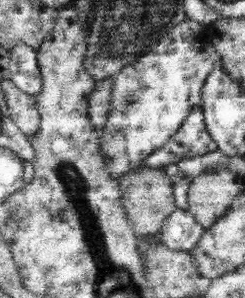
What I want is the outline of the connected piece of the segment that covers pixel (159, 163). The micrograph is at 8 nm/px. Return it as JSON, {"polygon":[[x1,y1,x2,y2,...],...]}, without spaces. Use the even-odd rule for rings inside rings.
{"polygon":[[193,106,191,113,183,120,181,127,163,147,152,151,143,166,164,168,183,159,192,159,218,149,206,128,202,106]]}

